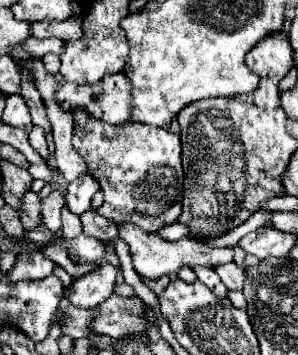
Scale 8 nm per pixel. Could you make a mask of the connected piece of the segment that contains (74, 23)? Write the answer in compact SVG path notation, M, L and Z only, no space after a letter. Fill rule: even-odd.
M71 17L65 21L41 21L31 23L31 37L43 39L43 37L57 37L63 41L79 39L83 35L83 19Z

